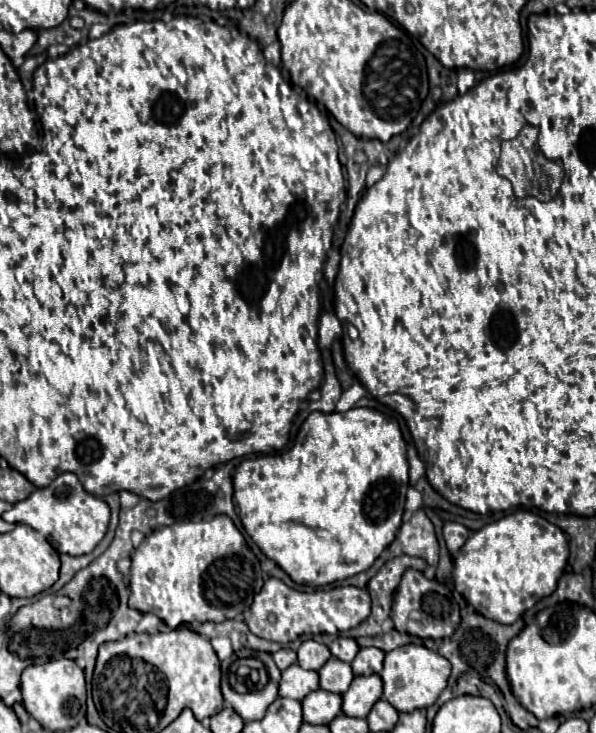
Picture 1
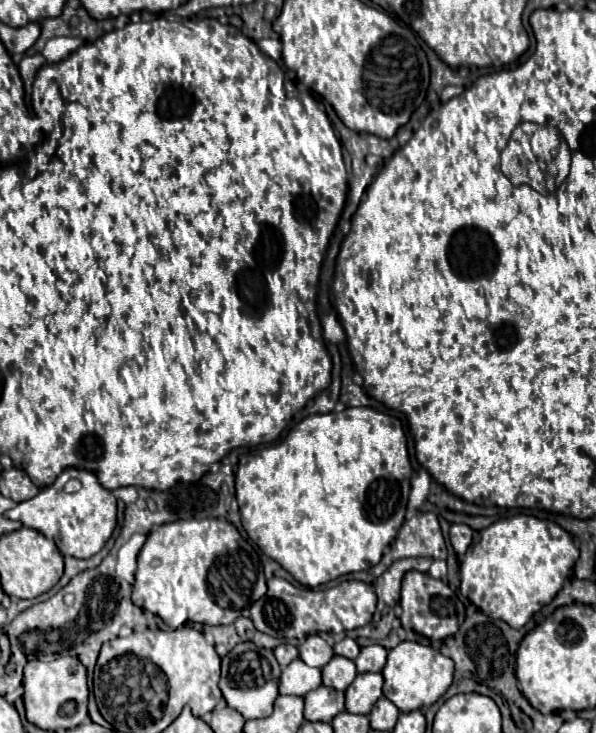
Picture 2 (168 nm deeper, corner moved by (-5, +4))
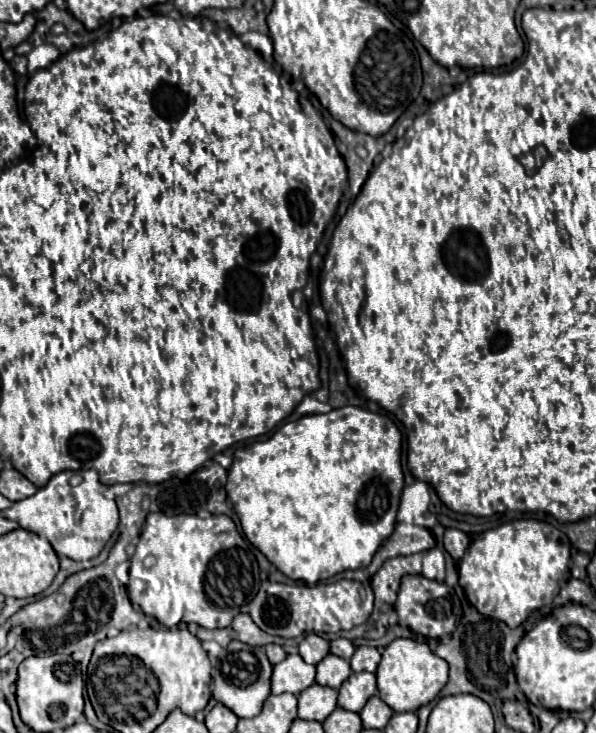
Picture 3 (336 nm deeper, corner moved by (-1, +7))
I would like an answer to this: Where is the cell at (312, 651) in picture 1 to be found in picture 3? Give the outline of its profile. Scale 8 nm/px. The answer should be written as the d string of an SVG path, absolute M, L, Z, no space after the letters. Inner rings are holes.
M308 635L308 637L300 643L298 653L302 655L302 659L304 659L306 663L316 665L316 663L320 663L320 661L330 653L328 641L322 639L322 637L318 637L318 635Z

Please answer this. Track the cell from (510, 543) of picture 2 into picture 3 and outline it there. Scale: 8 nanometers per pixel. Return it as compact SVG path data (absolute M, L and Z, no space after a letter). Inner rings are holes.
M518 519L478 535L458 565L460 585L470 603L486 617L518 627L528 615L548 603L560 591L560 577L568 573L570 539L548 523Z

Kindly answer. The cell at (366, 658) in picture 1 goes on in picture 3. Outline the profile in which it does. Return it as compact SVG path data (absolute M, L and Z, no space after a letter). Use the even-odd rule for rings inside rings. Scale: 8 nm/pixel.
M358 647L350 659L352 671L370 671L374 673L380 663L380 653L376 647Z

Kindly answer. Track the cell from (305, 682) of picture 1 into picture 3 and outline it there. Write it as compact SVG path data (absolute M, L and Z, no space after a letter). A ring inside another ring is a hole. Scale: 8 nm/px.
M290 653L286 655L282 663L274 665L272 693L274 695L280 695L280 693L298 695L300 691L304 691L306 687L314 683L314 675L316 675L316 669L312 665L308 665L298 653Z

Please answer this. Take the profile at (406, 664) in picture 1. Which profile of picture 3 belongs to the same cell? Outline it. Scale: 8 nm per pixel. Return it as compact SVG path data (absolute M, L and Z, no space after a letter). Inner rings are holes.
M396 639L384 649L376 677L378 677L378 695L392 711L418 711L422 705L428 705L446 685L448 663L444 659L440 659L438 655L434 655L426 643L420 643L414 639Z

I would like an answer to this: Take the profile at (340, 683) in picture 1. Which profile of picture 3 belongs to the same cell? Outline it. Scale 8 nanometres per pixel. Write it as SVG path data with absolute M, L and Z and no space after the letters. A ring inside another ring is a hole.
M326 655L316 665L316 683L338 689L348 679L350 673L352 673L352 669L346 659L340 659L336 655Z

